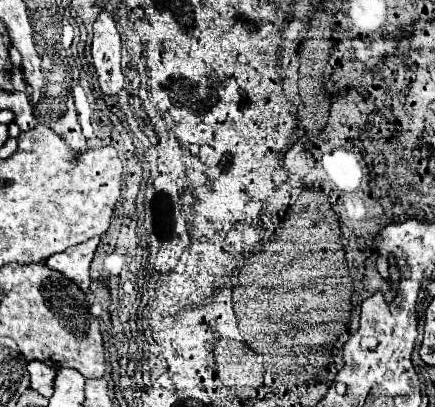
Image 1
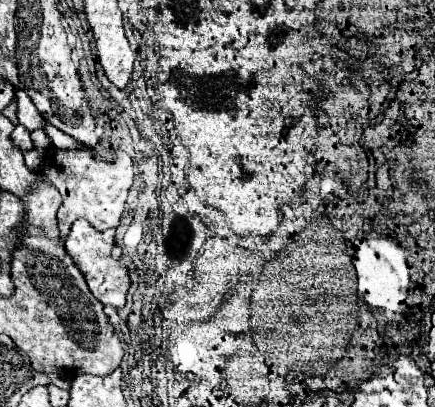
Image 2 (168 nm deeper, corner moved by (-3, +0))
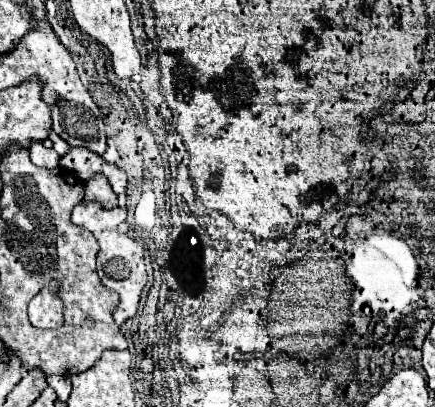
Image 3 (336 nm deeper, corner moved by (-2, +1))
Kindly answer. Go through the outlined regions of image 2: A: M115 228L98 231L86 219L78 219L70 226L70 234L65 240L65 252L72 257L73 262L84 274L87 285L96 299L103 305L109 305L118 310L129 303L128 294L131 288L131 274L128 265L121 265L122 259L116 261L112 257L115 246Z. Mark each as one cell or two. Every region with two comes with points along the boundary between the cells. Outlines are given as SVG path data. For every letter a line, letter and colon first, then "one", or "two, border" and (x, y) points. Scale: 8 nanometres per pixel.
A: one

